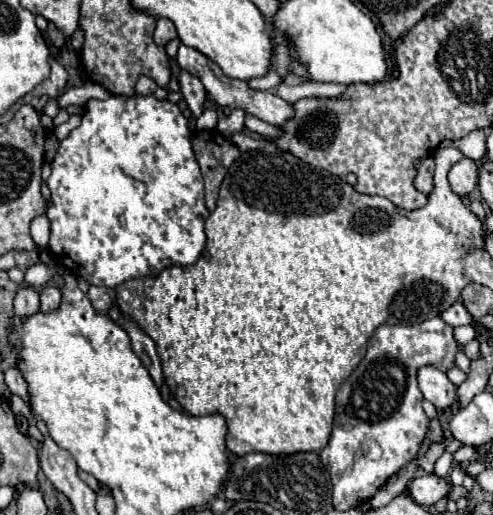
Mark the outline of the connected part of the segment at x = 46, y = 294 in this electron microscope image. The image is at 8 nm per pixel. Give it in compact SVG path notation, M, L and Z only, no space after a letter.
M45 286L41 290L41 310L53 312L59 310L59 306L61 306L61 290L55 286Z

